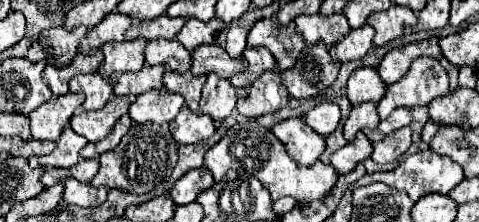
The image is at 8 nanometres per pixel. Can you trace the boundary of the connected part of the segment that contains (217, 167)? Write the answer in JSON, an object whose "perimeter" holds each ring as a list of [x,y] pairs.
{"perimeter":[[[243,121],[243,123],[229,127],[229,131],[223,135],[223,139],[219,143],[215,143],[215,153],[209,153],[209,151],[205,153],[205,167],[211,171],[215,181],[219,181],[229,169],[235,169],[239,165],[241,165],[241,169],[245,169],[247,175],[257,177],[263,183],[263,187],[267,187],[267,191],[271,193],[271,201],[277,201],[281,197],[293,197],[299,203],[323,199],[325,193],[331,191],[331,187],[339,179],[339,175],[331,163],[315,161],[309,167],[295,163],[287,155],[287,149],[273,135],[273,131],[259,125],[257,121]]]}

